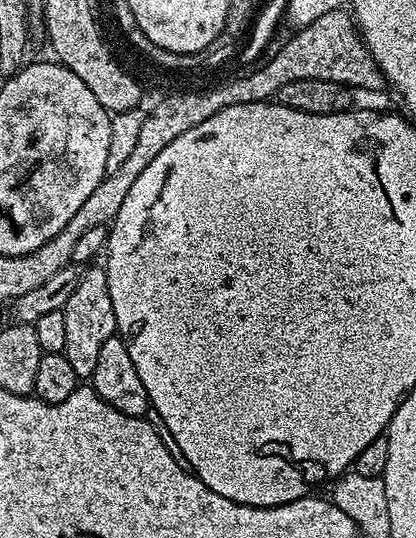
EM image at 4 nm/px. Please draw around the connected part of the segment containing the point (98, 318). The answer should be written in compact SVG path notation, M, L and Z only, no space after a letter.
M88 266L83 269L80 281L72 288L68 301L62 304L66 318L66 346L62 355L70 362L71 369L78 378L90 378L94 366L98 366L98 353L106 338L117 335L114 318L114 302L110 302L108 273L103 267Z

